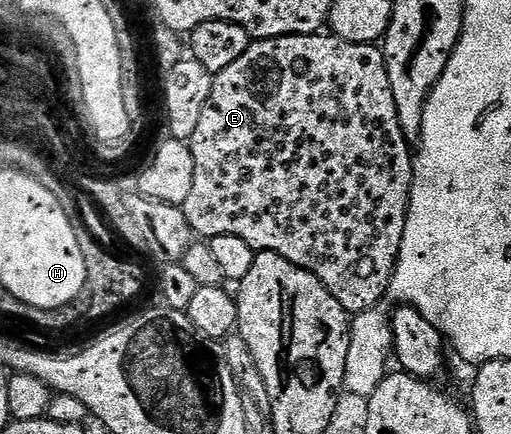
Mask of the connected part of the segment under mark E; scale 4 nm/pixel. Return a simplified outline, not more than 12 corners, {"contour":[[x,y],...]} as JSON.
{"contour":[[251,40],[191,234],[381,306],[414,178],[377,44]]}

